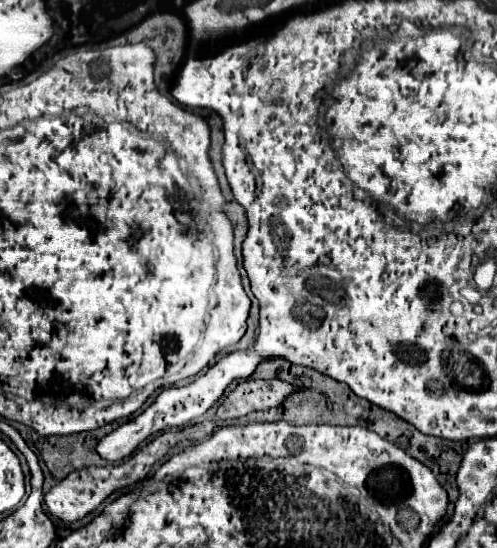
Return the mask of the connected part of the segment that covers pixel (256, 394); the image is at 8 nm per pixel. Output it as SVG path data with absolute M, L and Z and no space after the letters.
M242 380L218 406L216 418L236 420L256 410L268 410L278 406L290 392L294 392L294 386L282 380Z

